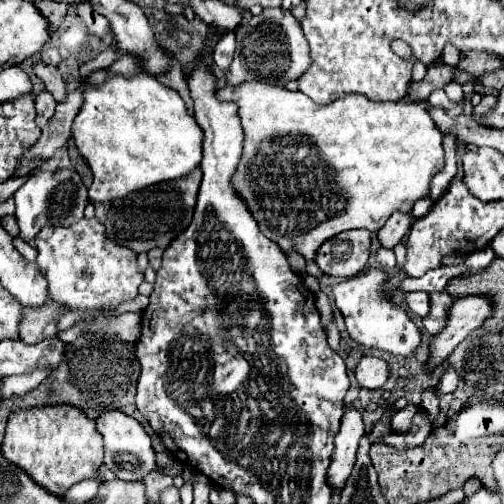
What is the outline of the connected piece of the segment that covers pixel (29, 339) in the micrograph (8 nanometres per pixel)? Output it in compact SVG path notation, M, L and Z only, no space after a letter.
M51 303L41 309L35 309L33 313L25 313L25 309L23 309L19 337L25 343L37 343L47 337L55 337L57 323L53 323L53 319L55 319L55 315L51 313Z

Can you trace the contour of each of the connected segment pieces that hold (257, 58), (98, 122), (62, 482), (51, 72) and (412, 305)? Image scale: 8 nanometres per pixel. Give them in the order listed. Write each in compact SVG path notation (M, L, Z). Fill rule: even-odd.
M263 9L261 15L253 17L251 21L247 21L245 25L241 25L237 31L237 49L235 49L235 57L231 67L225 71L227 73L227 85L241 85L245 81L263 81L263 83L271 83L277 87L285 87L289 81L297 81L305 75L305 71L311 67L311 55L309 55L309 43L303 37L301 25L299 21L289 15L285 9Z
M115 73L107 75L101 85L87 83L85 75L77 75L77 81L83 91L83 105L73 121L73 141L93 173L93 185L89 187L89 199L93 203L107 203L129 195L131 191L161 183L163 179L183 177L201 163L201 127L187 113L179 93L159 83L153 75L139 73L133 77L123 77Z
M39 407L11 413L1 443L1 455L57 497L83 479L103 481L99 477L99 467L103 465L103 439L99 439L95 431L95 421L87 419L77 407Z
M35 59L33 61L33 73L45 83L45 89L57 99L57 101L63 101L67 91L65 91L65 79L61 75L61 71L51 65L51 63L45 63L41 59Z
M415 291L415 293L407 293L405 295L405 303L407 307L417 315L417 317L425 317L429 311L429 295L425 291Z

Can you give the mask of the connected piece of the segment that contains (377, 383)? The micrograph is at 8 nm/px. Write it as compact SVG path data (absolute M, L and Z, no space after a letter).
M363 355L359 365L355 367L357 383L365 389L383 387L383 383L387 381L387 375L389 375L387 363L383 359L377 359L377 357L371 357L371 355Z

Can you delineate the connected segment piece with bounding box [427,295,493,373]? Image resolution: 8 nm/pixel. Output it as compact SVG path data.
M483 295L455 299L447 317L447 325L441 331L433 333L429 339L431 353L427 361L427 373L431 373L437 365L441 365L471 331L479 329L485 323L485 319L491 315L491 311L493 305Z

